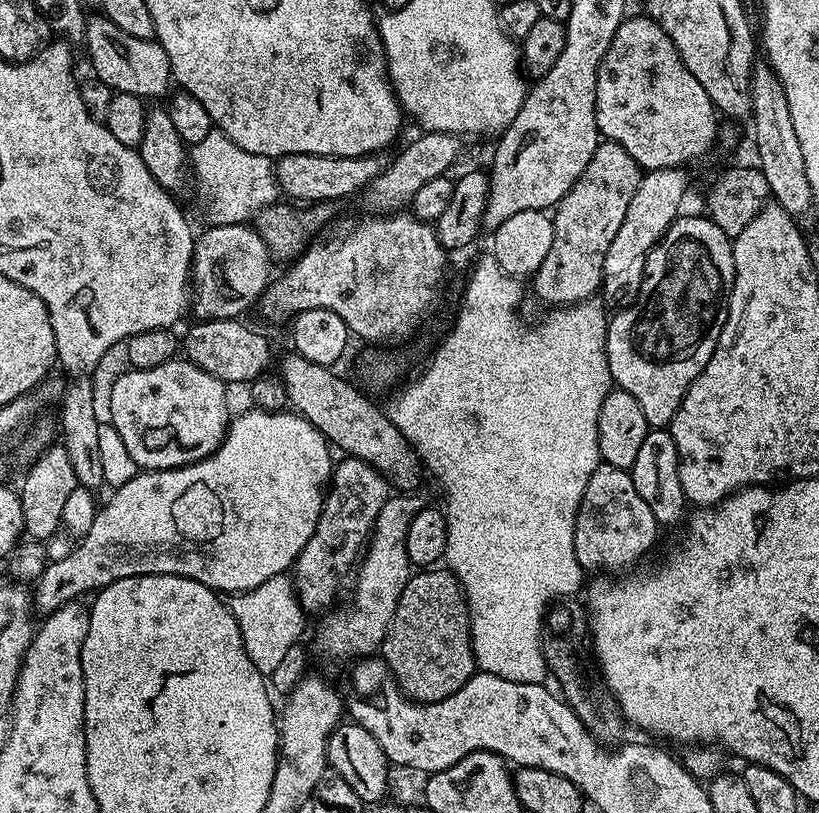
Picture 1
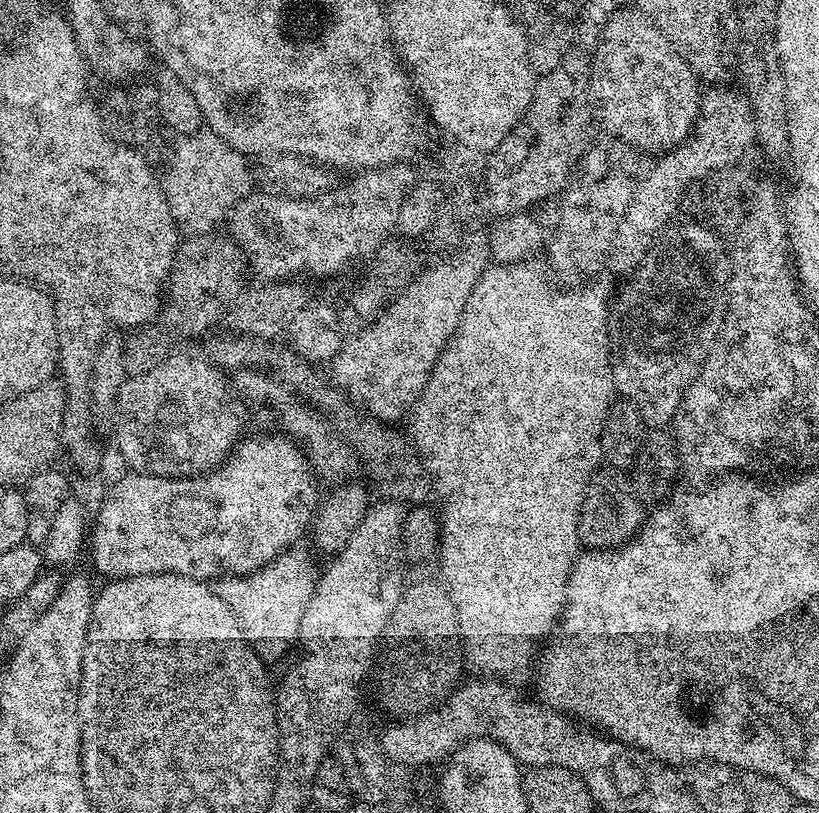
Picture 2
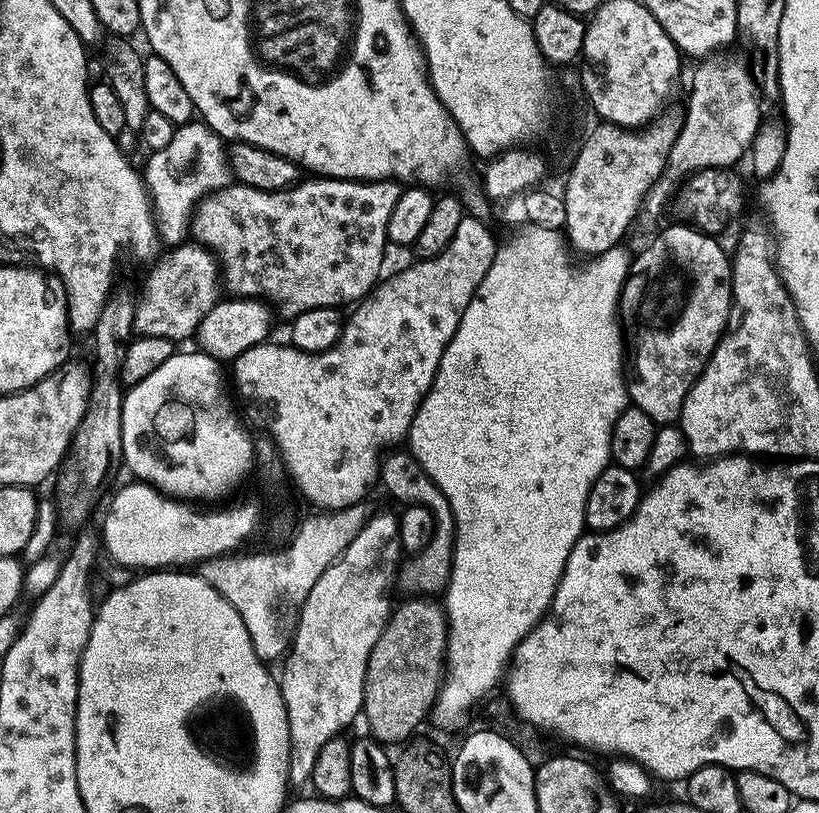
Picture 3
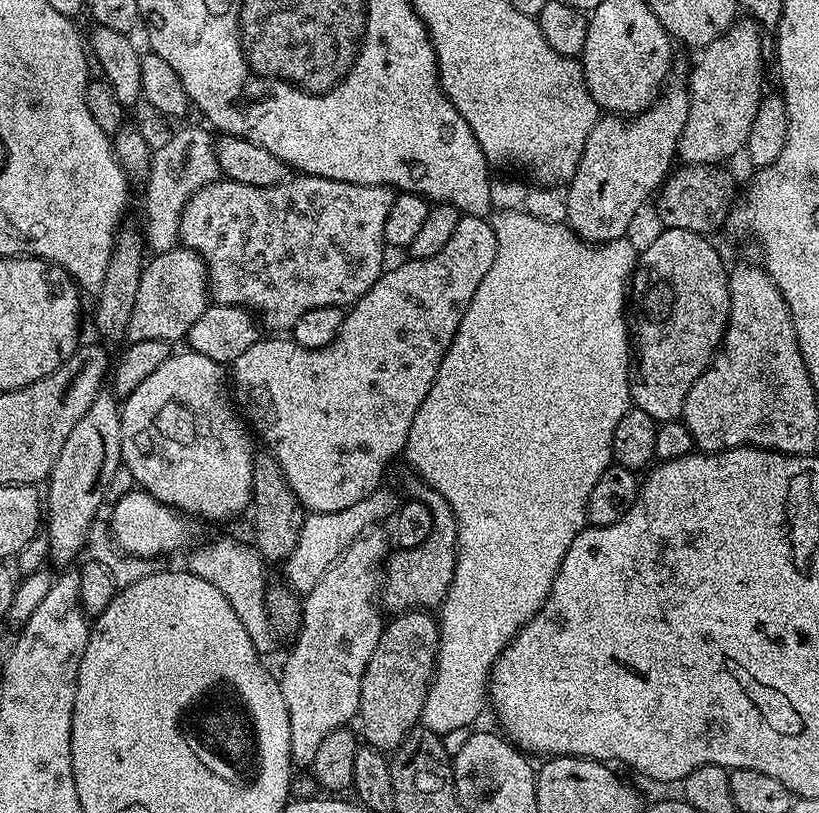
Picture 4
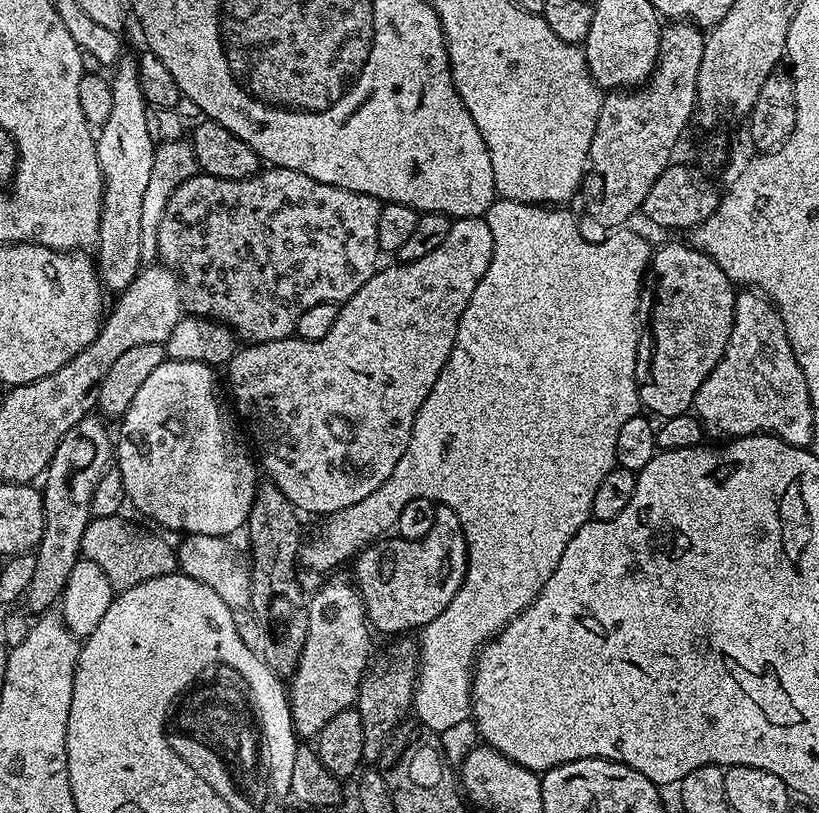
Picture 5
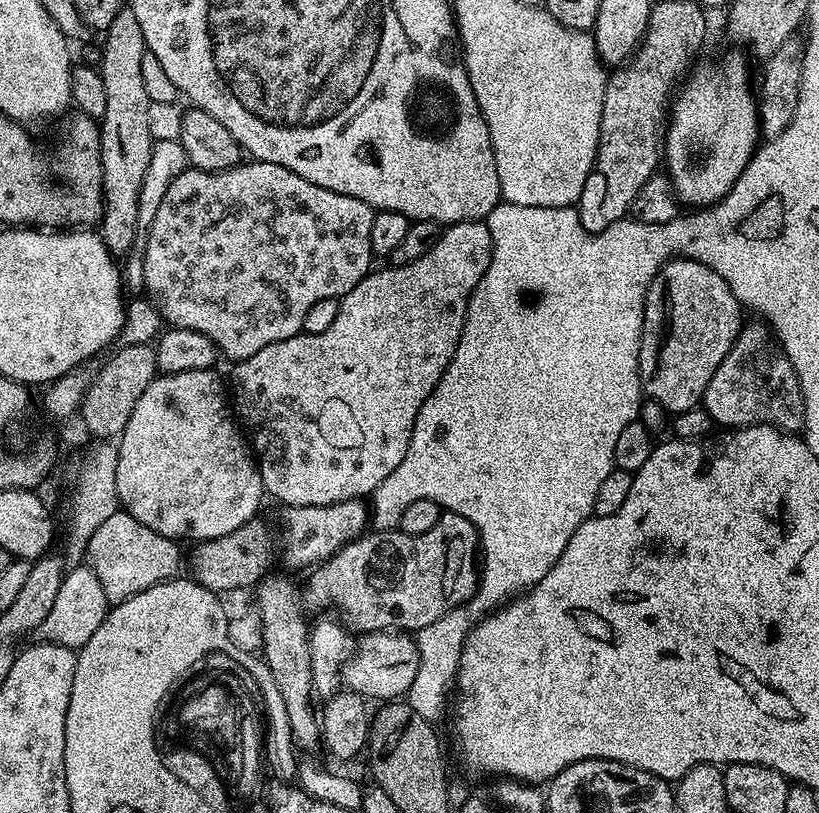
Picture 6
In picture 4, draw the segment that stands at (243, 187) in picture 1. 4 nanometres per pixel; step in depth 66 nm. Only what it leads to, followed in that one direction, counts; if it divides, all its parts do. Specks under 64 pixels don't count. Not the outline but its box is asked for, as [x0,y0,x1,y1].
[144,128,219,253]

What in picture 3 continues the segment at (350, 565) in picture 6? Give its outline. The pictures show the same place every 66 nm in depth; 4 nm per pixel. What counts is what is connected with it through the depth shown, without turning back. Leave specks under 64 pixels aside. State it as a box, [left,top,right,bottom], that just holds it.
[379,450,456,594]

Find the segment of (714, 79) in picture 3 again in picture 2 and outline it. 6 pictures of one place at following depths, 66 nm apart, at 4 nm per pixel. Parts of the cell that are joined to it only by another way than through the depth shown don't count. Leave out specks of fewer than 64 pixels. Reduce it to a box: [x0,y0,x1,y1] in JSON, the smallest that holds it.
[612,86,756,258]

